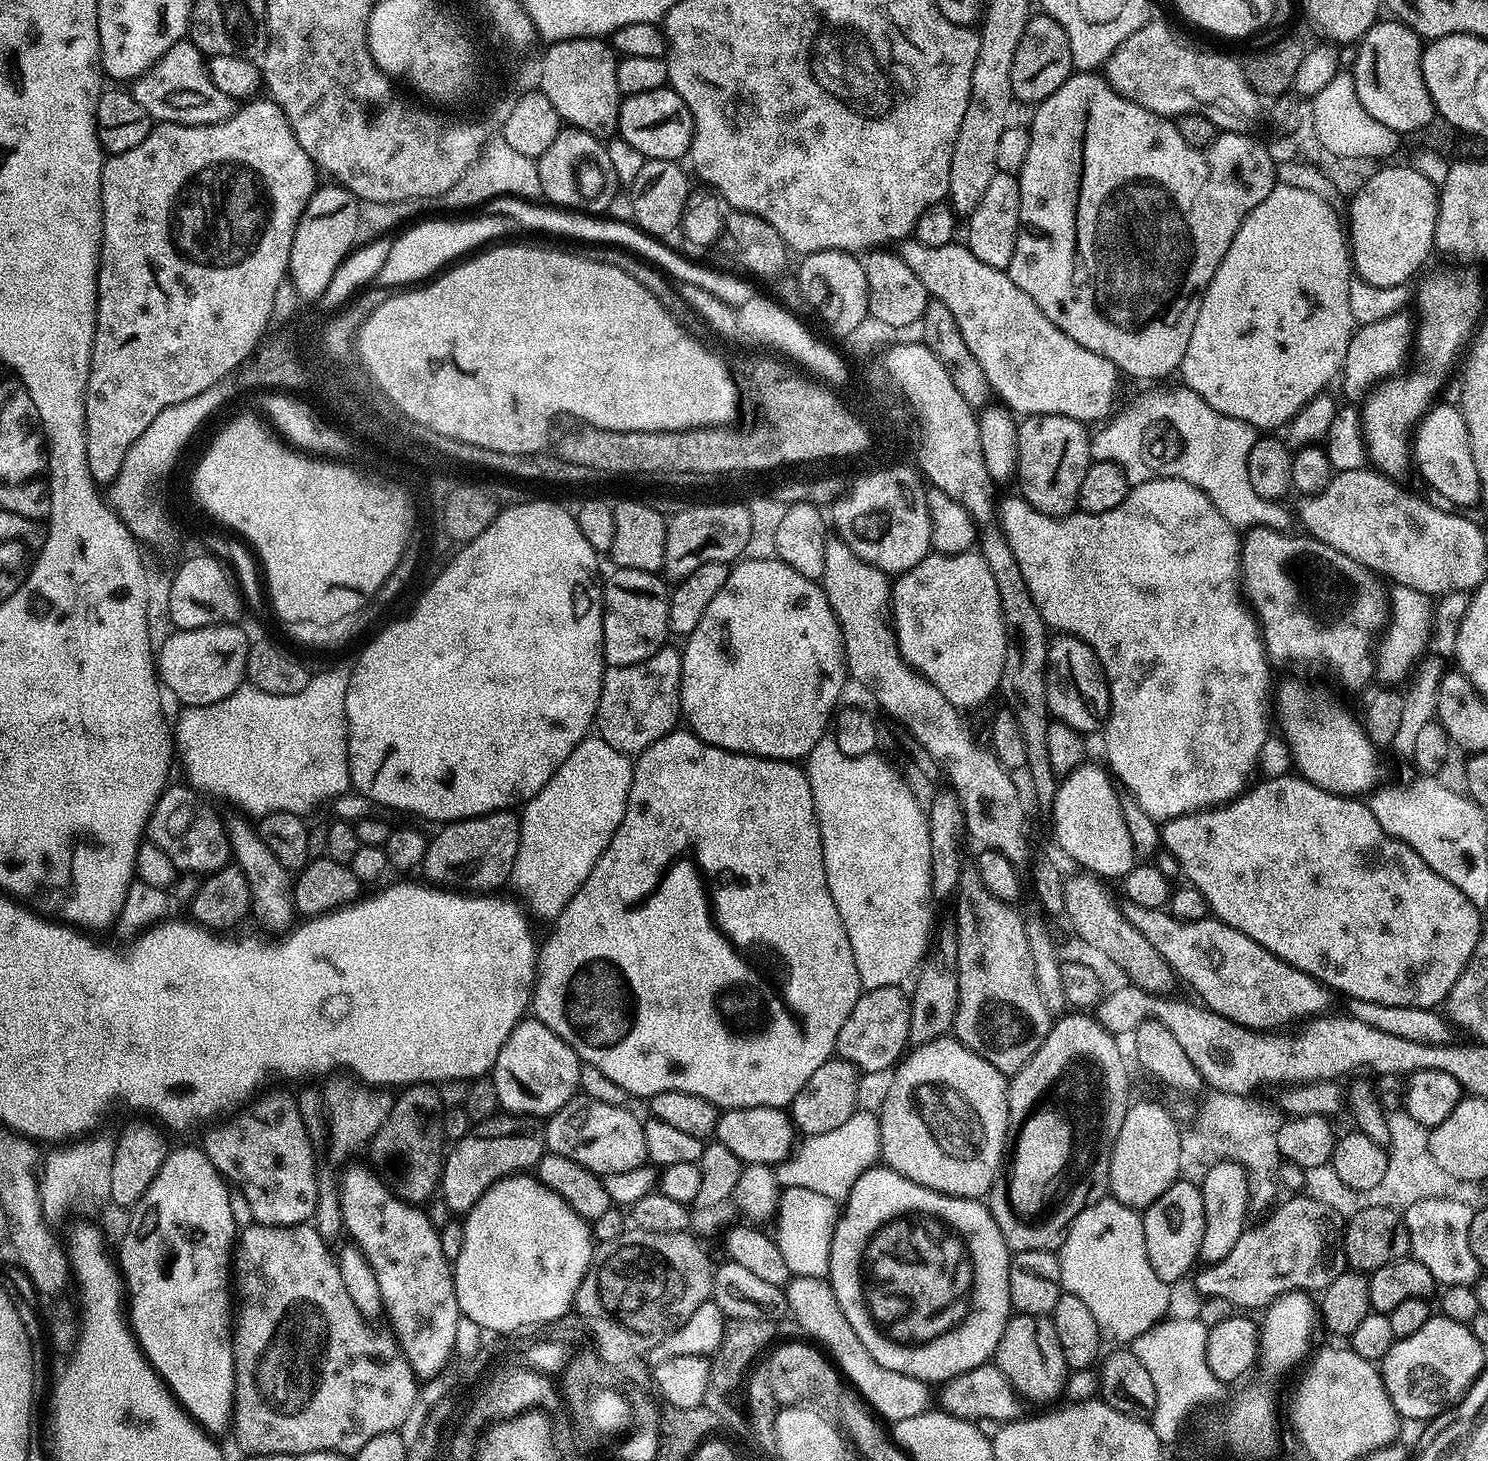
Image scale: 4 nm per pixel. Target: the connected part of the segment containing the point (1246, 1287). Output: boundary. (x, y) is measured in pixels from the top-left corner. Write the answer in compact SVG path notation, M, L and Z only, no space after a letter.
M1303 1194L1288 1198L1273 1210L1269 1220L1257 1228L1245 1227L1242 1238L1238 1238L1234 1250L1222 1262L1201 1267L1195 1273L1201 1297L1226 1298L1236 1310L1263 1310L1283 1292L1319 1293L1346 1271L1345 1217Z

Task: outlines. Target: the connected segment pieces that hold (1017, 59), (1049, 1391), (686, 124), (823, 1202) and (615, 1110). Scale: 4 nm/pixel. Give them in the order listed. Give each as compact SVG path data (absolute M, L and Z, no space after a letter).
M1033 14L1026 22L1026 30L1022 30L1018 50L1014 50L1014 66L1010 70L1013 97L1029 106L1041 104L1058 90L1058 86L1066 83L1073 72L1070 38L1066 38L1066 30L1047 14Z
M1013 1315L996 1347L994 1363L1006 1374L1016 1395L1025 1401L1048 1404L1065 1395L1070 1369L1058 1342L1058 1330L1054 1330L1048 1316Z
M670 86L621 99L619 139L630 142L630 146L634 146L634 150L638 150L645 160L683 161L692 151L693 134L694 122L690 110Z
M802 1186L781 1191L780 1207L777 1208L774 1217L774 1239L778 1250L782 1250L782 1259L786 1261L792 1276L827 1277L830 1242L834 1238L837 1219L837 1201L826 1198L826 1194L818 1194L815 1190L806 1190Z
M583 1094L577 1095L570 1102L566 1102L566 1106L559 1108L553 1116L547 1117L544 1124L544 1143L547 1151L562 1154L586 1166L586 1170L596 1173L601 1178L642 1166L648 1160L646 1134L641 1117L636 1117L630 1109L628 1106L606 1106L606 1102L594 1102L594 1098Z

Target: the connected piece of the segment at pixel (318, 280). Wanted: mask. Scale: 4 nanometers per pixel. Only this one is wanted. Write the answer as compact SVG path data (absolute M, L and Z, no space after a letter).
M320 186L313 192L294 230L294 238L288 251L290 284L292 280L297 294L305 296L312 302L319 301L326 286L330 286L330 278L334 278L334 270L338 270L340 263L347 258L348 253L357 243L356 227L361 227L362 224L361 205L356 197L347 188L331 187Z

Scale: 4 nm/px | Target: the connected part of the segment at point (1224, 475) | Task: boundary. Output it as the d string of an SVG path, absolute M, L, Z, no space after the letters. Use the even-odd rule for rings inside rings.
M1156 386L1153 392L1144 392L1136 401L1133 402L1129 408L1124 408L1120 413L1117 411L1115 415L1111 417L1103 425L1104 429L1100 433L1091 437L1092 442L1092 458L1093 461L1098 460L1113 460L1117 466L1124 471L1129 485L1135 486L1146 482L1147 480L1158 480L1161 476L1166 478L1174 478L1175 476L1188 476L1186 482L1192 480L1200 480L1200 489L1210 498L1210 502L1214 502L1214 506L1220 504L1217 509L1221 512L1222 518L1226 518L1226 522L1230 522L1232 527L1237 530L1247 530L1250 528L1275 528L1277 530L1288 530L1292 524L1292 520L1288 517L1288 512L1283 507L1283 503L1274 500L1263 500L1258 494L1254 494L1254 486L1250 486L1250 470L1248 469L1248 459L1250 458L1250 450L1254 446L1254 442L1258 439L1257 429L1253 428L1251 424L1247 424L1245 420L1239 420L1238 418L1230 418L1229 416L1223 416L1218 410L1214 410L1214 406L1210 406L1205 402L1202 397L1199 396L1194 390L1190 390L1187 386L1179 386L1180 388L1160 388L1164 386ZM1232 472L1236 472L1236 492L1232 492L1232 496L1228 496L1228 488L1232 488Z

